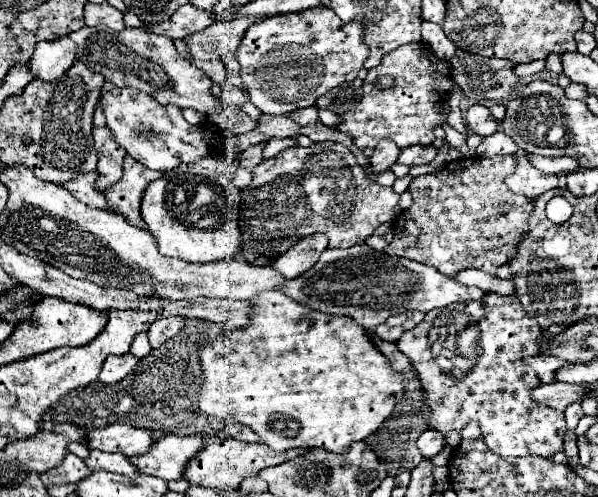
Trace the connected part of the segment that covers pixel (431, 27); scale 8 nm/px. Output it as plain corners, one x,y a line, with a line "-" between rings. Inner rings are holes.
428,21
422,23
422,43
438,59
444,59
444,61
450,61
454,57
454,53
456,53
456,45
452,41
448,41
448,37
442,31
442,27
434,25
434,23
428,23

